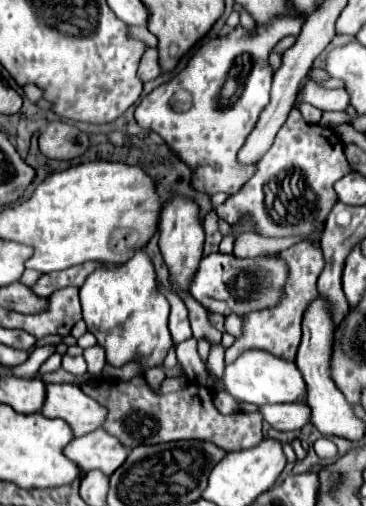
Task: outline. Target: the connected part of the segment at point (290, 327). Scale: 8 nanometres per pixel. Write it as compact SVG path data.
M296 243L290 249L280 253L290 269L288 275L288 283L284 287L284 295L280 299L280 303L274 309L262 309L262 311L254 311L244 315L244 335L230 347L226 349L226 365L228 361L234 361L242 351L246 349L264 349L270 351L276 357L294 361L300 339L302 339L302 317L304 317L304 309L308 309L308 305L316 299L316 277L322 273L324 269L324 255L320 247L314 247L310 243Z

